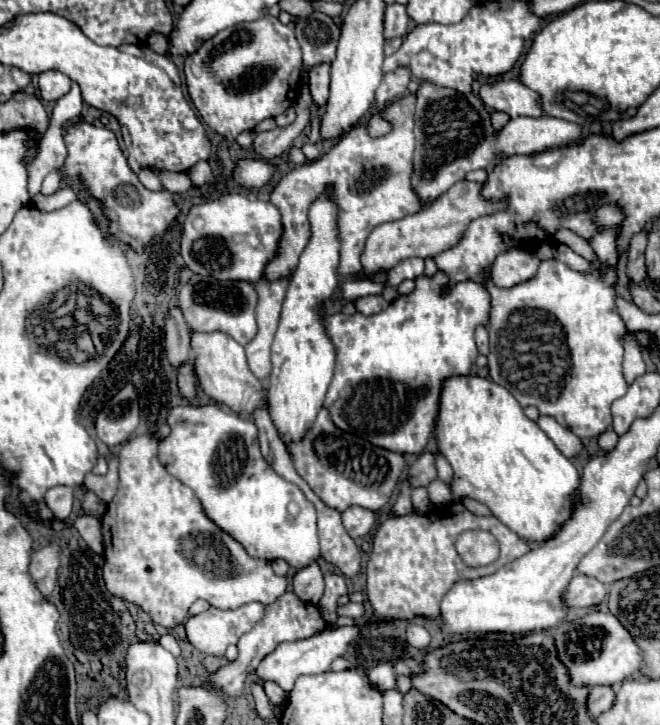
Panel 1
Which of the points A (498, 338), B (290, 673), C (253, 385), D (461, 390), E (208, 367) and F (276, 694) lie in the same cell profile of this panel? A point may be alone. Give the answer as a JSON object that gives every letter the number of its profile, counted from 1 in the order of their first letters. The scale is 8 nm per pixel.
{"A":1,"B":2,"C":3,"D":4,"E":3,"F":5}

